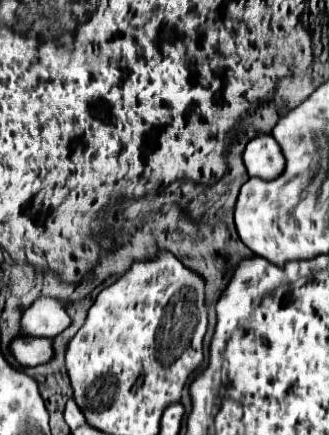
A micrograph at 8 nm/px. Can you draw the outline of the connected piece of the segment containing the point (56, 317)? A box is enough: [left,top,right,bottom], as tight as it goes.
[19,297,69,337]

